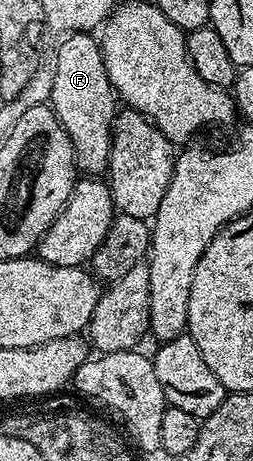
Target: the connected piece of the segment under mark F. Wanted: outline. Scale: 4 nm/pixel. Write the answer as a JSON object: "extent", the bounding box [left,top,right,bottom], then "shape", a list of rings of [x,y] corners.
{"extent":[49,33,119,177],"shape":[[[70,33],[60,43],[57,59],[52,60],[55,85],[51,85],[49,103],[71,137],[78,168],[86,176],[97,177],[109,166],[113,116],[119,103],[103,65],[100,42],[89,33]]]}

